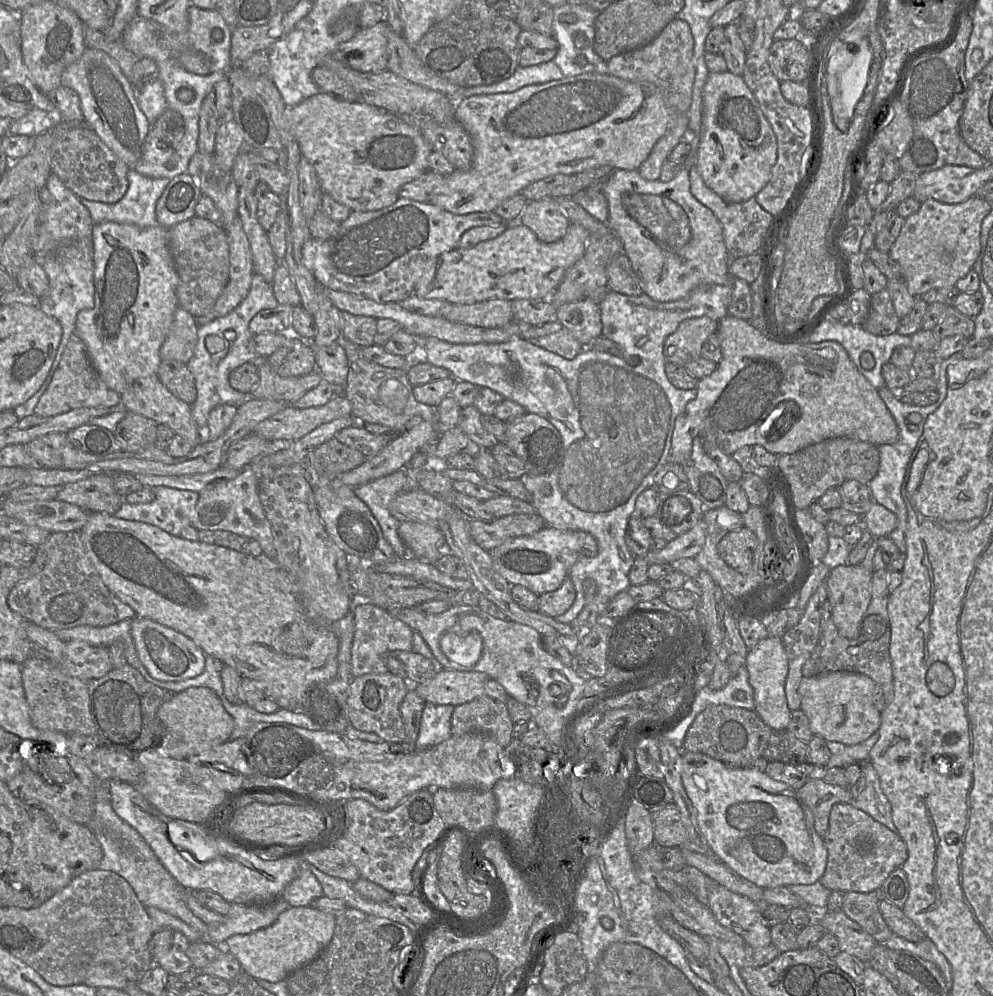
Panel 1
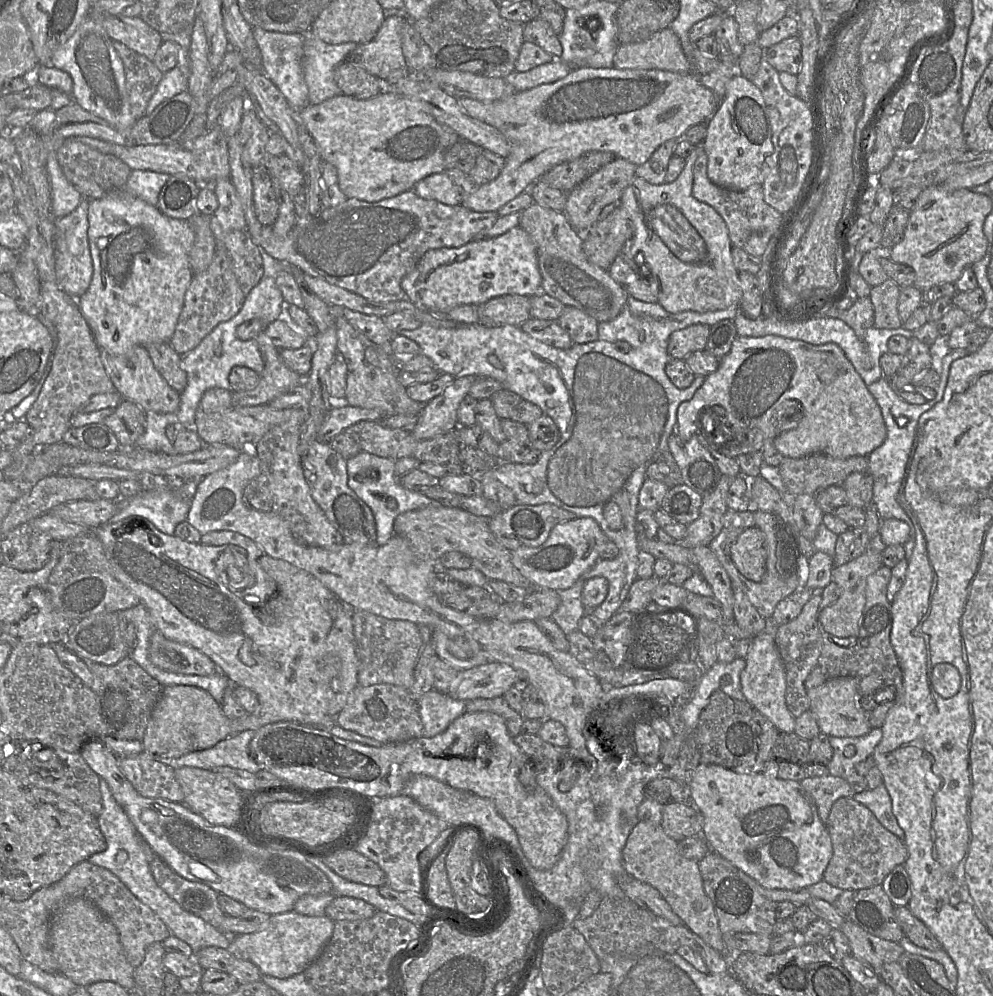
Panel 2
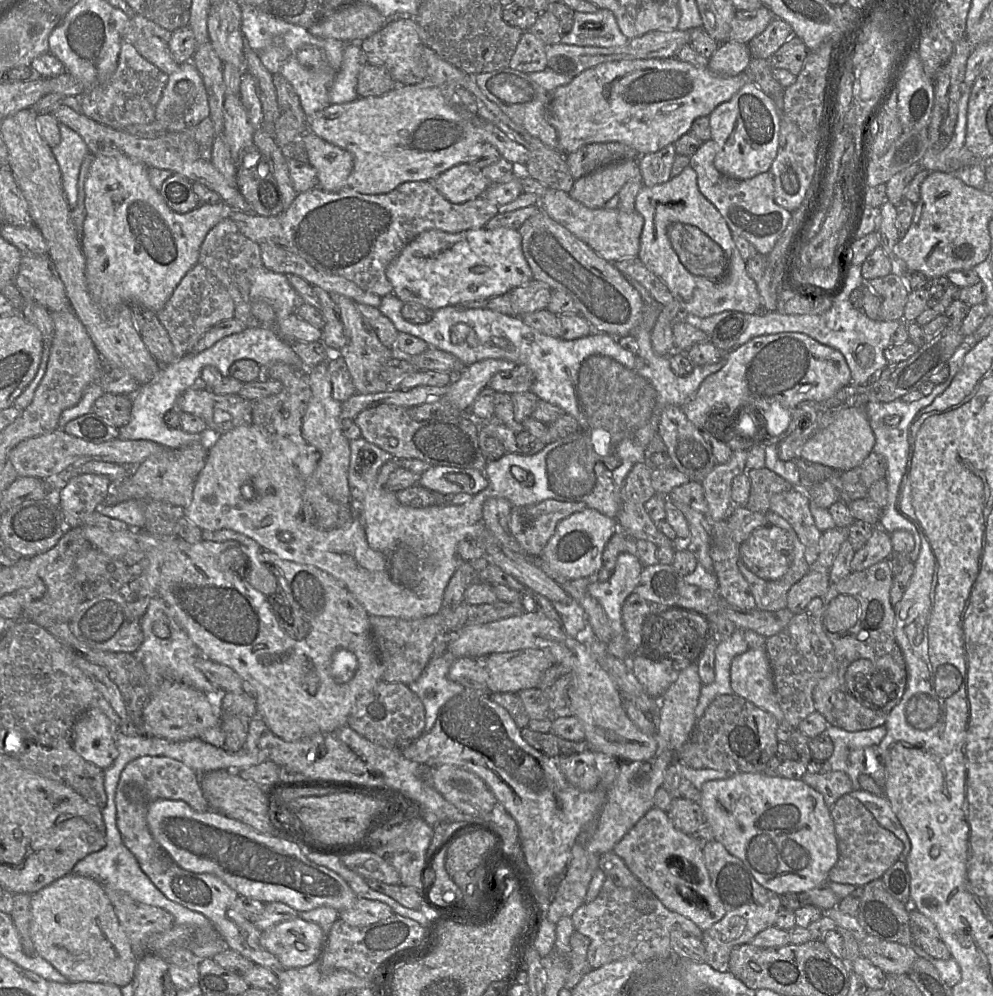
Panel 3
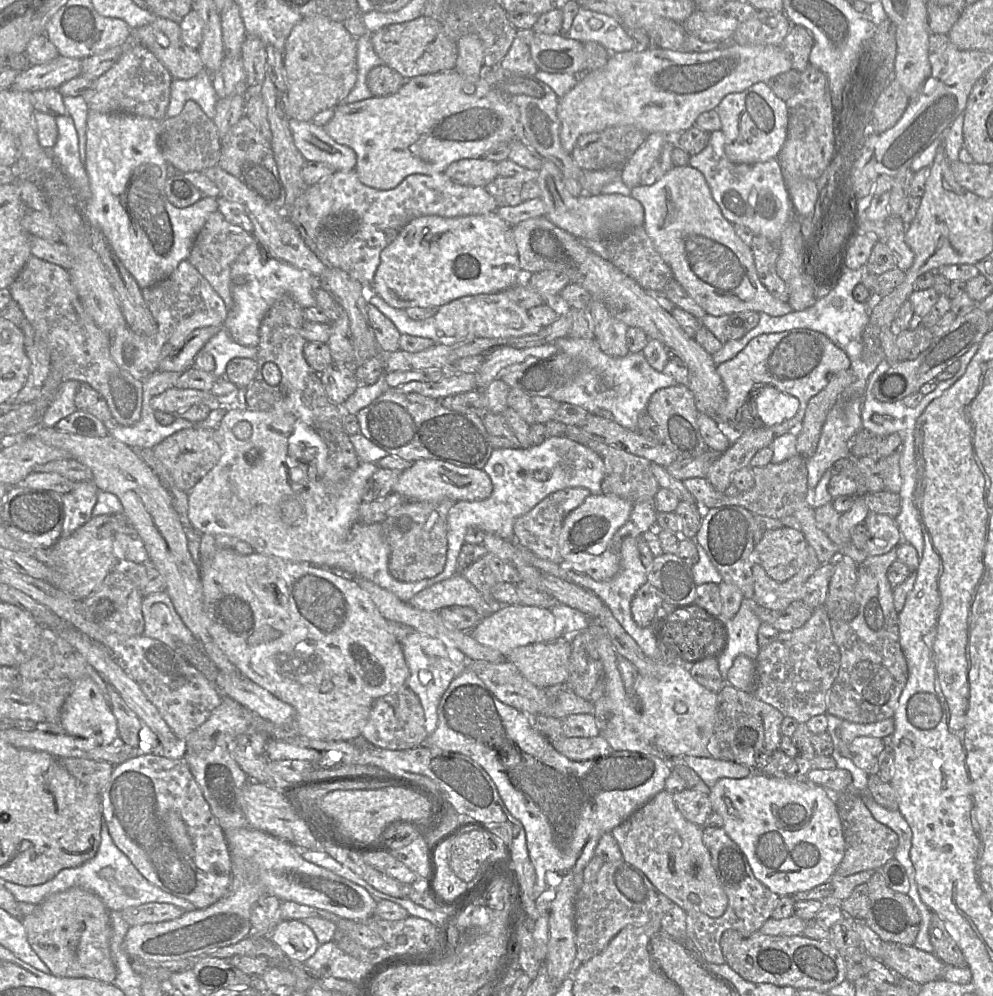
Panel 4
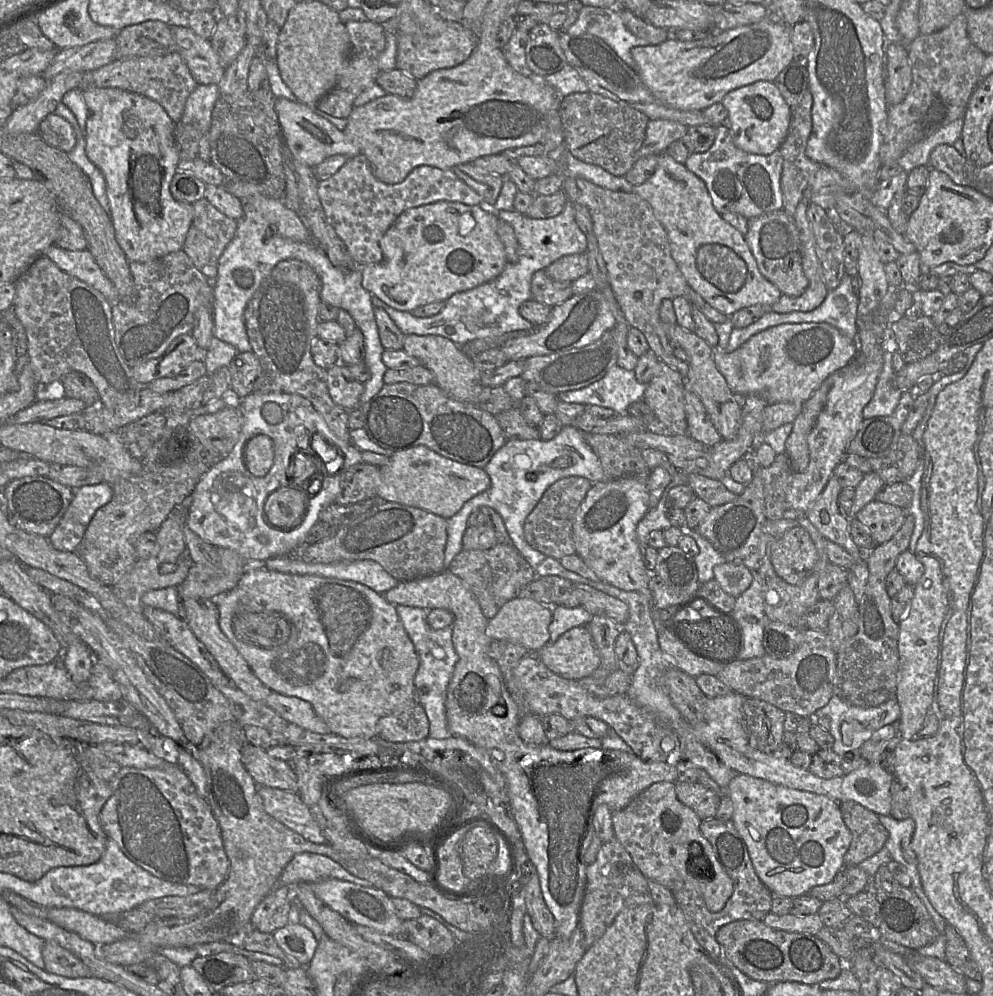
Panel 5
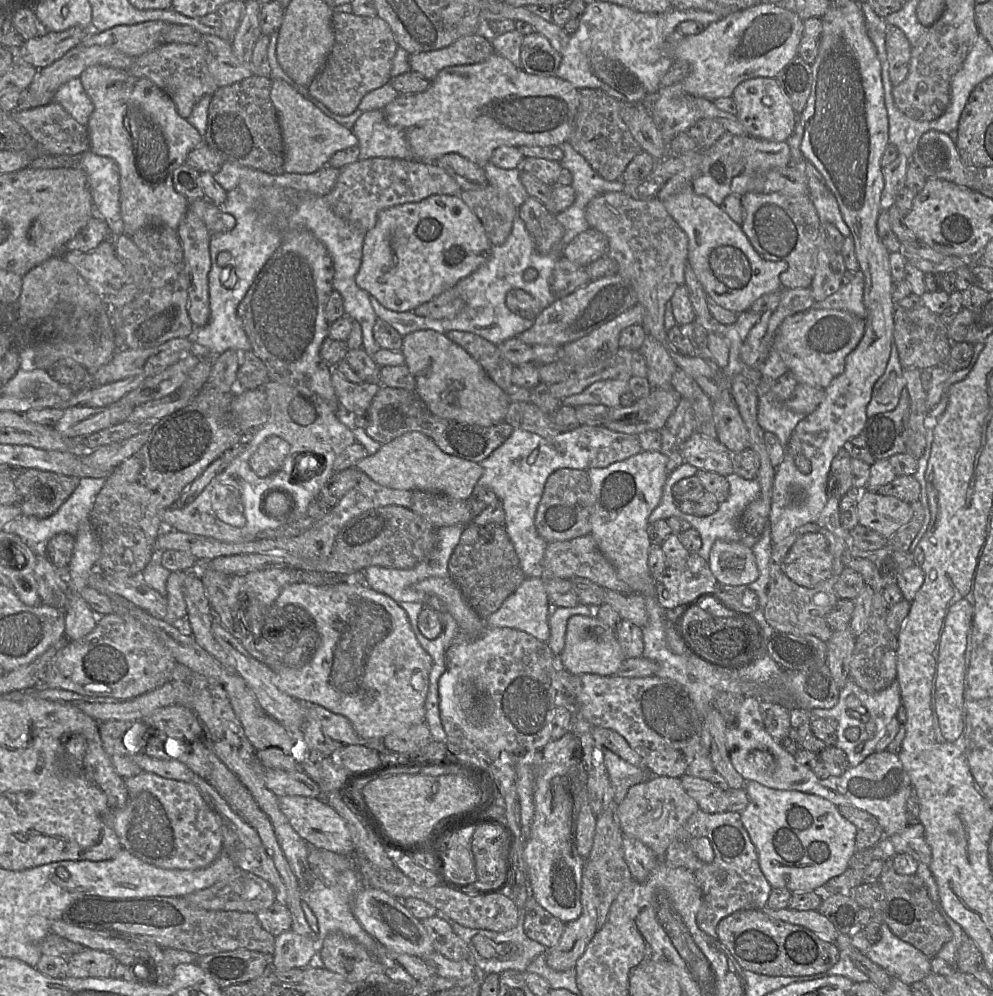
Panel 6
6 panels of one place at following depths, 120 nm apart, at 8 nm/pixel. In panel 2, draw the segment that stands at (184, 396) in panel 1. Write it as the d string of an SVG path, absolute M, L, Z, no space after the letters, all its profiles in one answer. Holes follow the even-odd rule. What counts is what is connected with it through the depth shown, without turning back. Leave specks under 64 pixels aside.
M170 342L148 344L145 348L155 368L166 382L178 393L184 391L187 374L181 368L182 356L174 350Z

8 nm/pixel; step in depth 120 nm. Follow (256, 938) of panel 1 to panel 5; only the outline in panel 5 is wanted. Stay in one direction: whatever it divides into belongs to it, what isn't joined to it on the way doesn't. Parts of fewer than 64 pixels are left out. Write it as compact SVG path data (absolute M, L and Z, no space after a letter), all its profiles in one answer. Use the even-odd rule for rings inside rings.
M289 922L272 934L284 953L295 958L301 966L306 967L311 962L318 945L311 930L299 922Z

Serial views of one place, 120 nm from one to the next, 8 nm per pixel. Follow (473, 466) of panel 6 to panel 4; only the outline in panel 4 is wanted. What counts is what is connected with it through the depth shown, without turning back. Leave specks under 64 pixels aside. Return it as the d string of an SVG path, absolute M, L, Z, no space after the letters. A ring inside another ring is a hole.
M417 460L402 471L392 493L398 493L407 501L438 502L442 500L481 501L493 491L492 482L485 471L462 468L438 460Z

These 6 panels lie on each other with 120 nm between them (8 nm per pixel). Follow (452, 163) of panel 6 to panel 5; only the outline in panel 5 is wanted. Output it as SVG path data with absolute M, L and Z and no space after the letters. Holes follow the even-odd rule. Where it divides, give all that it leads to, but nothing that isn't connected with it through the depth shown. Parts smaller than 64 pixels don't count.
M471 163L458 164L450 169L476 191L484 203L489 205L495 203L503 184L503 178L500 174L486 172Z

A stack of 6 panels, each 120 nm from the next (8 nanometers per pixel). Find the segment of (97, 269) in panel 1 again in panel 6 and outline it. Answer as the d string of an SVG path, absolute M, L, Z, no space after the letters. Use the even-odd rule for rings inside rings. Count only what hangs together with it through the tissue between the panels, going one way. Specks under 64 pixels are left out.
M95 65L84 70L80 80L94 105L87 124L89 150L96 155L113 159L119 167L123 234L131 237L144 227L168 227L177 230L190 208L190 202L175 190L173 172L185 163L190 151L202 144L202 135L187 119L178 114L172 99L147 78L133 76L126 70Z

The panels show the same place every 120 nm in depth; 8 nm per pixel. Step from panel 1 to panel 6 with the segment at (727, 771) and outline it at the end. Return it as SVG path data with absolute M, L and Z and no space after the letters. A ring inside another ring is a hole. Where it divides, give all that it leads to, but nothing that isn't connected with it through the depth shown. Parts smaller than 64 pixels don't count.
M746 781L744 790L749 803L741 812L741 821L753 842L760 868L772 888L785 888L791 893L822 890L832 878L843 874L856 851L856 827L843 817L831 801L815 794L778 790L756 781Z

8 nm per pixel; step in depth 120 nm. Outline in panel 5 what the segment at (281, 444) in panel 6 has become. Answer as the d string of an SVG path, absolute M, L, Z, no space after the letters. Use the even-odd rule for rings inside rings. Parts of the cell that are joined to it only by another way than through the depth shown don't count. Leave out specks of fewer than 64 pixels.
M266 435L253 437L246 445L244 461L248 470L256 477L265 476L274 463L274 443Z

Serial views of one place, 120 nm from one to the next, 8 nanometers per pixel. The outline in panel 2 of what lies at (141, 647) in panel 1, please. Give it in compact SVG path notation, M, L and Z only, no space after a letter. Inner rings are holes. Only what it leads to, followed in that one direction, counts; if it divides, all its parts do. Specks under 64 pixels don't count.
M158 630L150 638L149 658L157 667L177 674L207 676L218 671L213 661L201 651L168 640Z

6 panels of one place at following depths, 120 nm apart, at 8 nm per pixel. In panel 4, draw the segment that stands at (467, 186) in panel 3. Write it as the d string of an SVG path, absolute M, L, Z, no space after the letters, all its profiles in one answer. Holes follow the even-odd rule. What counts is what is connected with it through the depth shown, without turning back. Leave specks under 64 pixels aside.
M460 159L443 172L453 182L464 186L485 188L498 177L498 162L487 159Z

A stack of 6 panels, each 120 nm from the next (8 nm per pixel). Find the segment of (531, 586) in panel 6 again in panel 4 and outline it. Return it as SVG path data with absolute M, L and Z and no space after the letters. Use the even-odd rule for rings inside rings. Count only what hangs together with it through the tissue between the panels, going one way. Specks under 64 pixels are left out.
M513 604L500 608L483 618L470 632L472 638L483 646L508 655L512 650L535 644L552 641L563 634L557 632L555 616L549 609L537 606Z

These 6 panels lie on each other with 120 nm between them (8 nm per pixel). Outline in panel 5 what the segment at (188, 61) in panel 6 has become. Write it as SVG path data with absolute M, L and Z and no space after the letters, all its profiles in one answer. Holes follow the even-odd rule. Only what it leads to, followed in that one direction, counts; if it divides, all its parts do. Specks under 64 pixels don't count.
M175 51L165 56L117 59L110 64L86 72L78 88L81 91L93 88L119 88L144 95L158 102L176 123L181 121L186 100L197 85L188 66Z

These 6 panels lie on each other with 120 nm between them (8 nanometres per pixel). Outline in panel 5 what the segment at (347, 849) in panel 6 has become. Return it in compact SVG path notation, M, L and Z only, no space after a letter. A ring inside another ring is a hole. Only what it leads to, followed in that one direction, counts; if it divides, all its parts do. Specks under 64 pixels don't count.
M259 786L258 794L265 811L274 819L312 843L327 843L298 793Z

